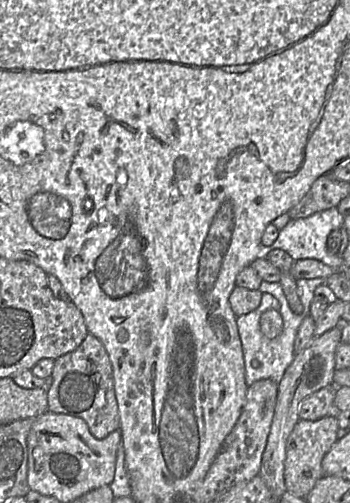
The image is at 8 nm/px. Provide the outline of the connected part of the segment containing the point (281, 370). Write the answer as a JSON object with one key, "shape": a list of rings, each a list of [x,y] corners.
{"shape":[[[313,278],[313,279],[299,279],[296,281],[296,292],[303,306],[301,314],[293,312],[289,306],[287,298],[284,294],[282,285],[280,282],[268,282],[262,280],[258,290],[262,292],[262,298],[260,305],[264,299],[265,293],[273,295],[280,303],[279,312],[283,318],[283,329],[279,336],[274,339],[266,338],[260,329],[260,317],[263,313],[258,311],[258,308],[245,314],[238,316],[236,319],[239,337],[241,340],[243,358],[244,358],[244,369],[245,369],[245,382],[247,387],[252,385],[254,382],[262,379],[270,379],[275,382],[279,382],[284,375],[286,369],[291,364],[295,357],[294,352],[294,341],[303,319],[309,315],[310,306],[314,300],[314,290],[322,284],[326,284],[327,278]]]}

